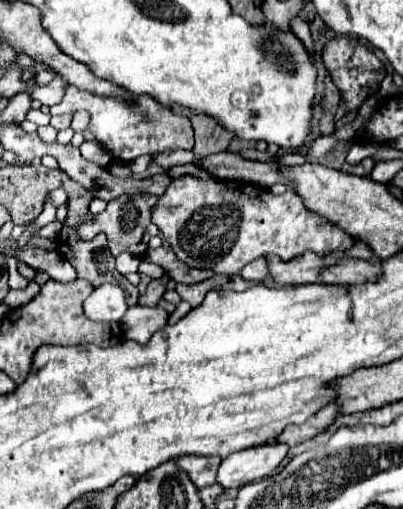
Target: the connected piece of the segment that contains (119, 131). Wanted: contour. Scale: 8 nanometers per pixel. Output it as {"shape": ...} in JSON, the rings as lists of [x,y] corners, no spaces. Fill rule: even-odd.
{"shape":[[[68,86],[66,96],[60,104],[50,106],[50,114],[66,114],[66,112],[76,112],[76,110],[88,110],[92,120],[90,120],[90,132],[96,136],[96,140],[114,154],[114,158],[122,160],[122,162],[130,162],[142,154],[156,154],[156,152],[164,152],[164,150],[174,150],[174,148],[194,148],[194,130],[192,124],[186,116],[178,116],[170,110],[162,110],[158,106],[158,102],[154,102],[154,98],[146,98],[146,96],[134,96],[130,102],[118,100],[118,98],[100,98],[96,94],[88,94],[84,90],[78,90],[74,86]]]}

